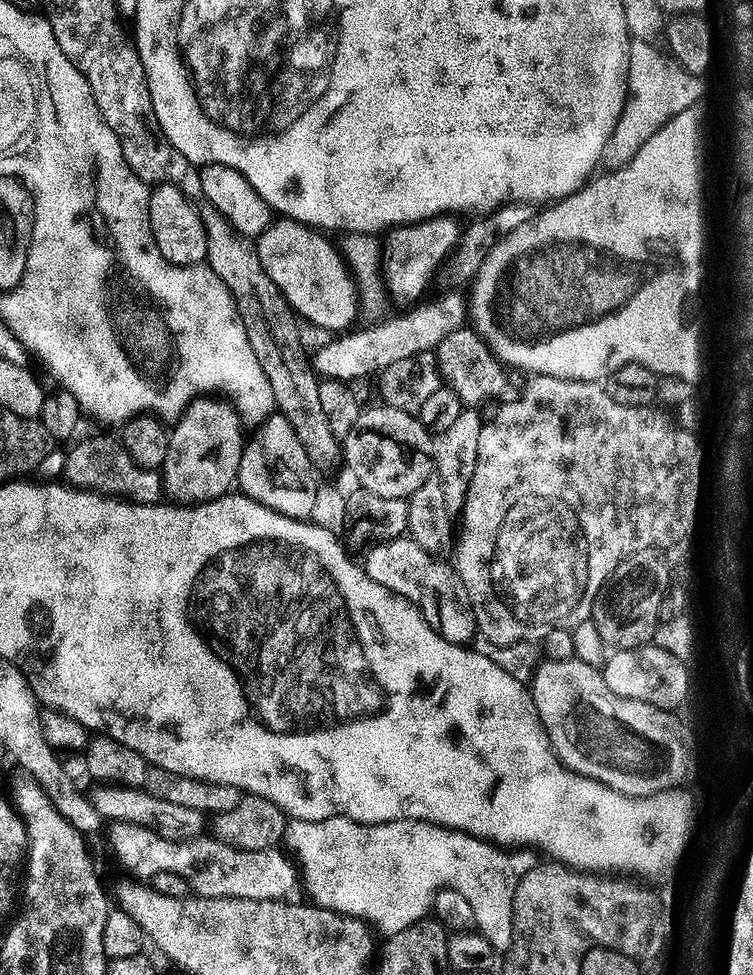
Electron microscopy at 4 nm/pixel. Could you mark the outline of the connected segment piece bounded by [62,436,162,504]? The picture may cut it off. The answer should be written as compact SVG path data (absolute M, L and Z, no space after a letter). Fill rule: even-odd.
M88 436L85 440L77 442L73 448L67 451L67 458L65 470L63 472L63 479L69 484L80 482L80 488L87 488L94 484L94 486L102 486L103 488L110 488L110 490L120 490L124 488L126 492L140 492L140 504L155 504L162 496L162 476L155 468L143 468L138 466L138 462L134 462L134 458L130 458L130 454L125 451L124 445L120 443L119 439L108 436Z

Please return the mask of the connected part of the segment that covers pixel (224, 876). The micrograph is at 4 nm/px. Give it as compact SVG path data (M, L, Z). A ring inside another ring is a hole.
M215 838L172 840L170 856L115 856L120 868L129 868L136 878L150 878L159 872L178 874L195 895L206 898L283 900L298 888L298 869L287 851L273 846L262 850L238 850Z

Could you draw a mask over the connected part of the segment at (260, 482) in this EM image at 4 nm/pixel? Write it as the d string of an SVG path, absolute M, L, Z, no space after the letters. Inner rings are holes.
M273 412L245 441L239 460L237 487L239 491L260 505L295 520L309 519L316 497L317 483L312 480L312 467L305 448L294 434L294 428L284 415Z

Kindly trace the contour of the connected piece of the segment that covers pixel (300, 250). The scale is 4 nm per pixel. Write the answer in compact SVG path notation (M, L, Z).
M283 218L273 219L272 225L265 230L262 235L255 237L256 253L262 262L262 270L274 282L274 286L280 291L293 313L301 321L309 320L316 328L325 328L328 334L340 334L345 330L351 329L357 322L356 304L358 305L358 289L356 281L352 279L351 272L340 254L339 247L332 244L325 233L308 228L296 220L286 220Z

